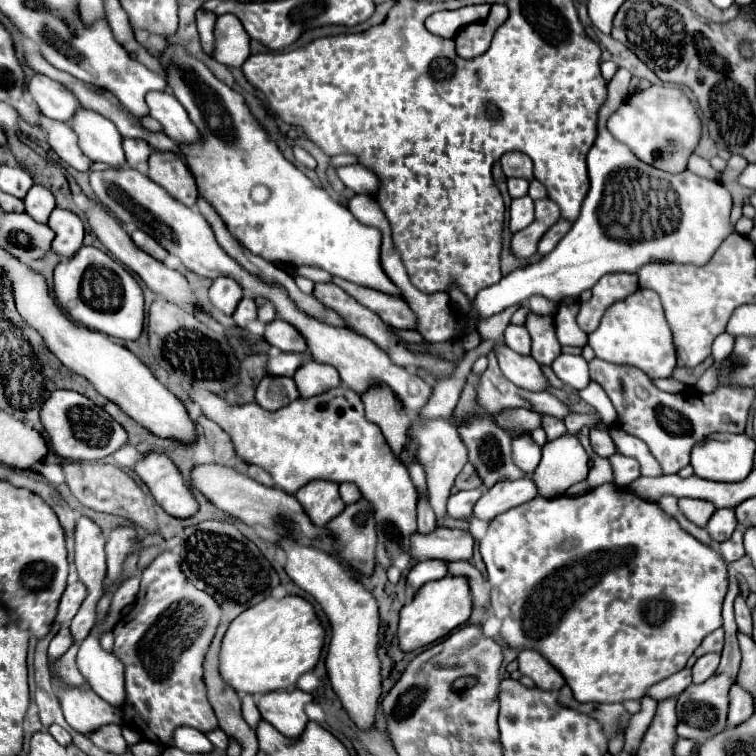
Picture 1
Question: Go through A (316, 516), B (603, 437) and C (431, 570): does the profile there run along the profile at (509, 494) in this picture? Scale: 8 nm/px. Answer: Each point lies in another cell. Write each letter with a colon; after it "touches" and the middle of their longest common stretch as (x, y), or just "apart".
A: apart
B: apart
C: apart

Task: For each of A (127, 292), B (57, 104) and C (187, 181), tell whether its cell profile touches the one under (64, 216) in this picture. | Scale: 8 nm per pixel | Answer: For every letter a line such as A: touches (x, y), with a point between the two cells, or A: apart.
A: touches (73, 254)
B: apart
C: apart

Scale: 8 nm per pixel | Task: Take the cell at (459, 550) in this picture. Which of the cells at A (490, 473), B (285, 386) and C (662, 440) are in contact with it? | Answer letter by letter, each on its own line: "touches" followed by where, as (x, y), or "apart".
A: apart
B: apart
C: apart

